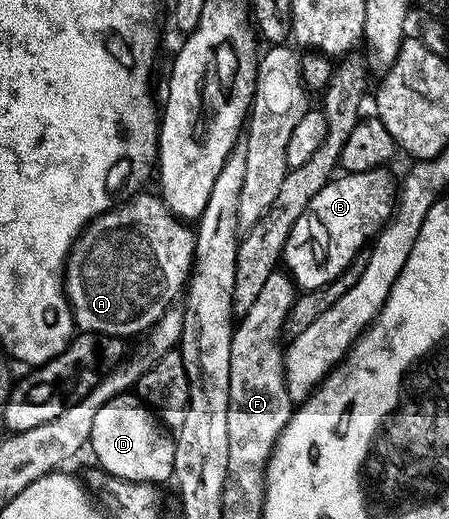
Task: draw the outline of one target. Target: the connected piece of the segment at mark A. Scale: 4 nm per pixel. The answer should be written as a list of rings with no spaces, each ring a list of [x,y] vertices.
[[[141,191],[127,199],[121,200],[113,209],[108,209],[90,222],[68,253],[68,259],[64,262],[64,293],[68,297],[68,306],[72,309],[72,320],[77,330],[86,333],[109,333],[111,337],[131,339],[135,333],[143,334],[149,330],[162,314],[173,304],[175,297],[185,292],[190,281],[190,274],[194,269],[194,254],[196,252],[196,234],[181,218],[175,217],[168,209],[164,198],[155,192]]]

